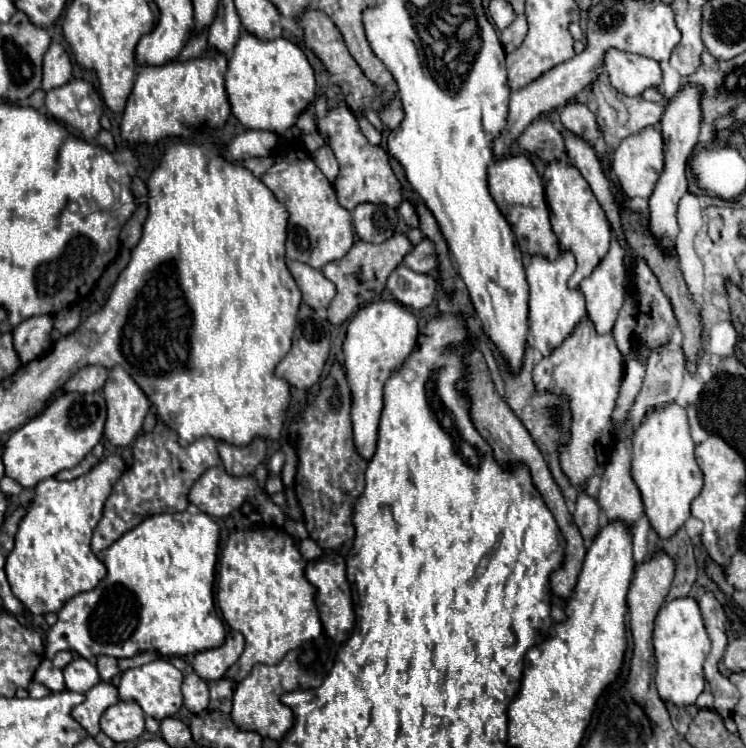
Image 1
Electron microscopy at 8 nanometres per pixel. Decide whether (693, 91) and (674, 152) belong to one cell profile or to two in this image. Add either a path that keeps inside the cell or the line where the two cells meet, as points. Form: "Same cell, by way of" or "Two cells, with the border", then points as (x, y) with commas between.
Same cell, by way of (673, 130)

